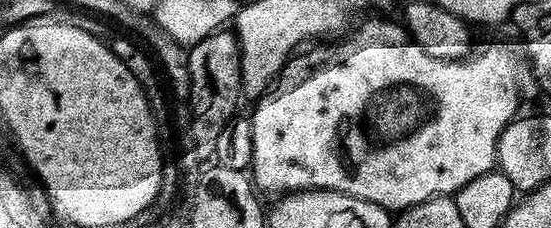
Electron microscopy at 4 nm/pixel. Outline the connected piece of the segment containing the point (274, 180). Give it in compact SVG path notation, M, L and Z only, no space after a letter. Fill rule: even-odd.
M382 16L367 17L370 18L367 22L360 23L358 27L355 25L341 40L314 44L306 48L311 50L303 49L295 53L274 79L273 88L267 90L253 103L254 114L249 115L252 128L250 165L252 181L263 195L266 193L281 196L295 190L331 190L356 196L360 200L368 200L372 204L380 204L391 212L401 212L410 206L427 202L430 198L453 196L457 190L464 188L464 184L468 184L468 180L476 180L476 176L484 176L484 172L495 169L498 160L498 141L501 140L506 125L519 117L518 62L514 59L513 52L502 42L490 42L479 50L477 47L463 59L440 60L436 56L428 56L428 52L424 52L424 48L420 48L420 44L416 44L406 33L405 25L397 21L385 22L378 17Z

